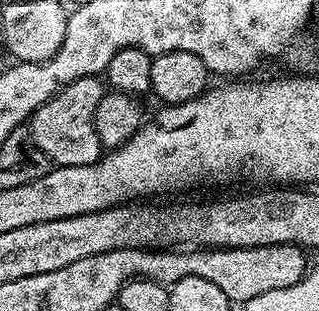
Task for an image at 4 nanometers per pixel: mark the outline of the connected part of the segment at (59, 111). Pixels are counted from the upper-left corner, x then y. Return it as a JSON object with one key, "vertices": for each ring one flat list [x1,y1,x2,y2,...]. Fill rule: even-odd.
{"vertices":[[102,77,82,78,63,87,60,94,41,104,31,115,29,129,33,140,55,166,88,166,99,161,101,147,93,116,97,116,97,104,101,104,104,93]]}

